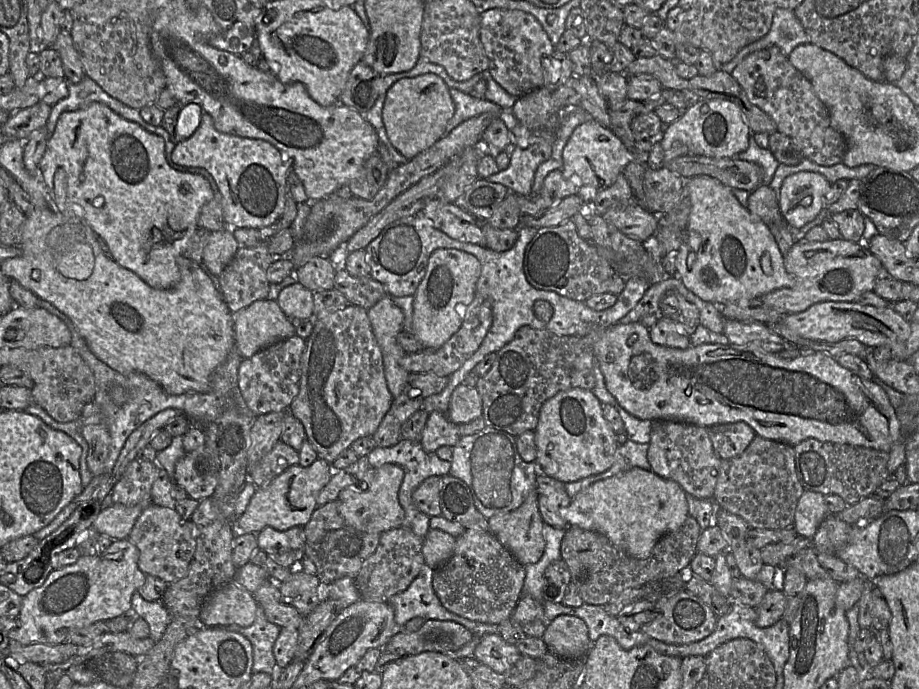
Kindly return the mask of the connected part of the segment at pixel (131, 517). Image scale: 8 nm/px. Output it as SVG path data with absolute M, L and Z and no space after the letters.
M112 504L101 510L92 528L112 540L127 539L143 510L141 506Z

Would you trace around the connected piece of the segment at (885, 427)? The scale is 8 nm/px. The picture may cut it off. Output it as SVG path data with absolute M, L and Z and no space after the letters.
M641 322L629 324L616 323L612 326L592 331L586 335L586 339L591 341L594 357L599 363L609 393L624 410L641 420L679 421L703 427L745 422L752 427L756 435L791 446L795 446L806 439L817 439L822 442L849 444L886 452L890 452L894 443L903 436L903 425L883 388L874 381L866 380L849 369L844 368L835 358L822 352L804 349L804 354L798 357L781 359L776 354L765 352L755 345L747 344L702 344L698 346L691 345L687 349L677 349L654 344L650 339L649 329L643 326Z

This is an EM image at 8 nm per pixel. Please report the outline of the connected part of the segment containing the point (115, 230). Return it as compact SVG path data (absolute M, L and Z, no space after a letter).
M91 103L87 107L75 111L63 112L53 134L49 137L43 157L39 162L42 178L47 185L47 192L61 213L66 216L77 216L84 219L90 228L102 238L112 255L112 259L120 266L138 275L146 284L155 289L170 289L180 280L181 273L177 265L178 256L184 255L191 237L198 228L197 221L202 206L209 202L214 193L209 181L199 174L174 169L165 156L164 139L147 131L139 124L126 120L102 103Z

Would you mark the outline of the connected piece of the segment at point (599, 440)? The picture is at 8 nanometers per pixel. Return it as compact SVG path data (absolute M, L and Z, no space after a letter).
M581 388L560 391L542 405L538 424L534 430L537 452L535 462L540 465L542 475L569 483L600 474L614 464L619 447L617 435L604 419L602 405L592 391Z

